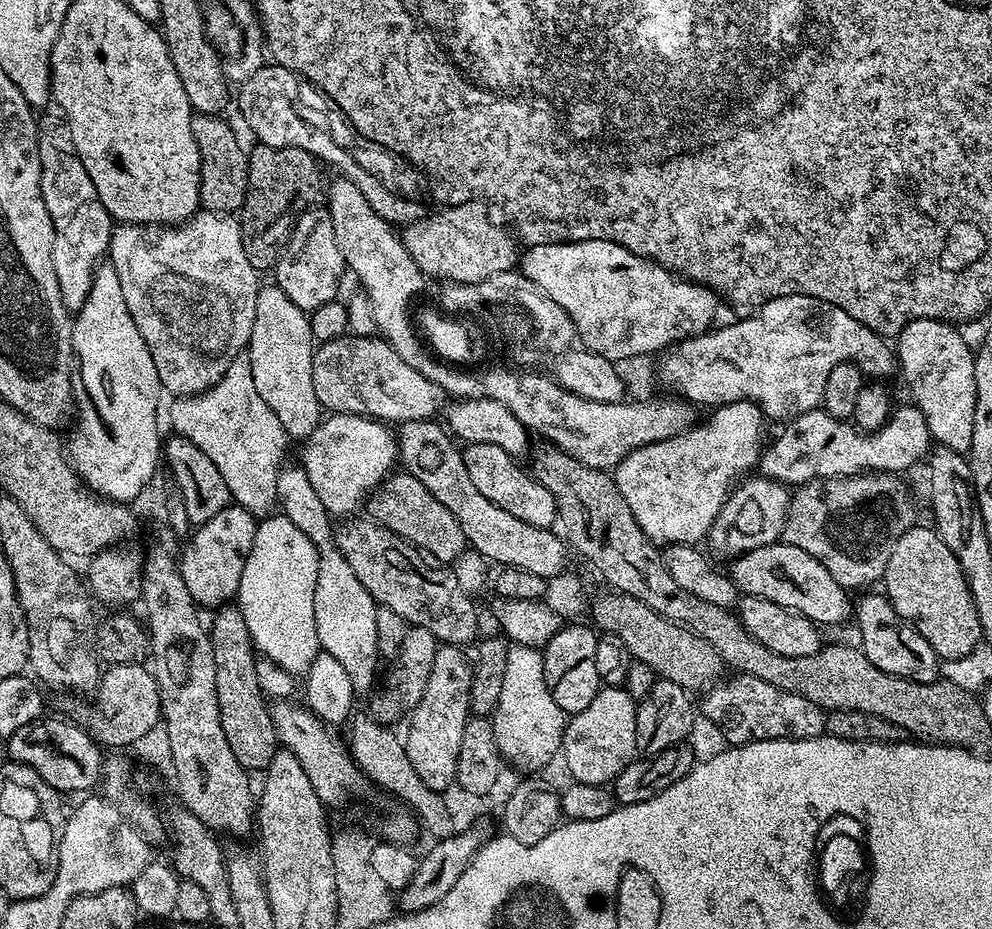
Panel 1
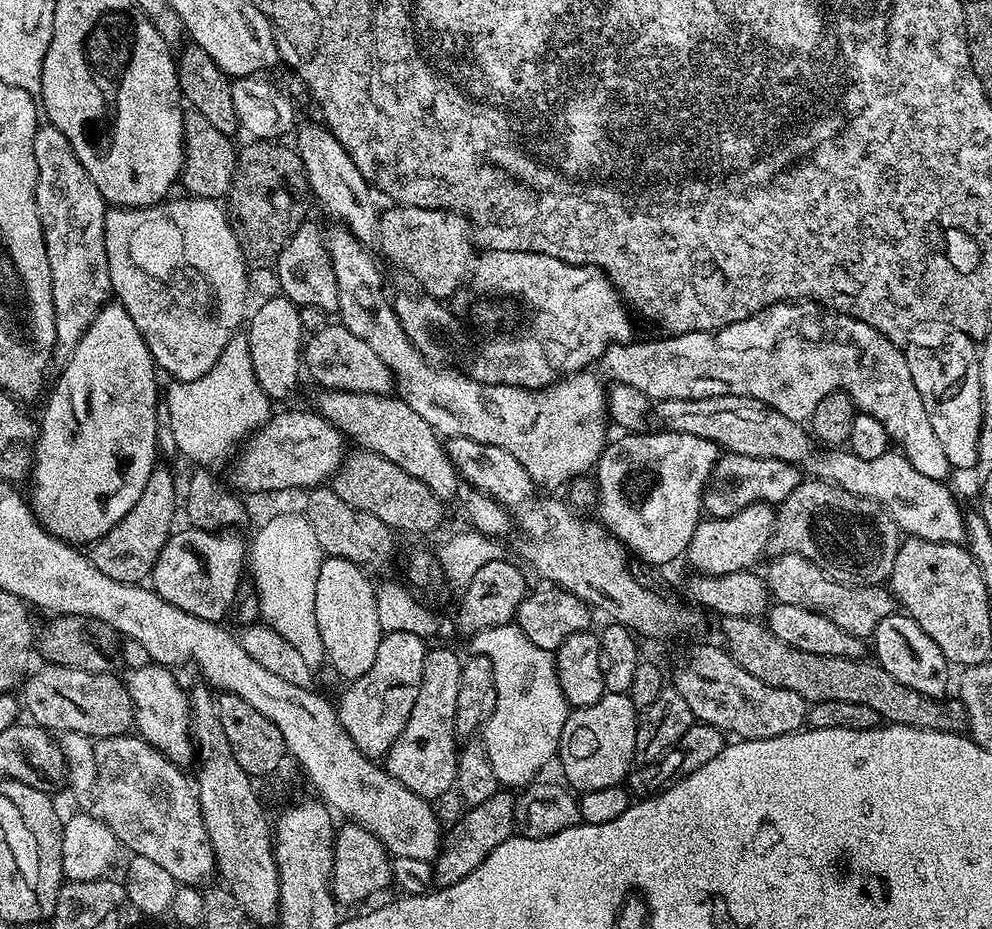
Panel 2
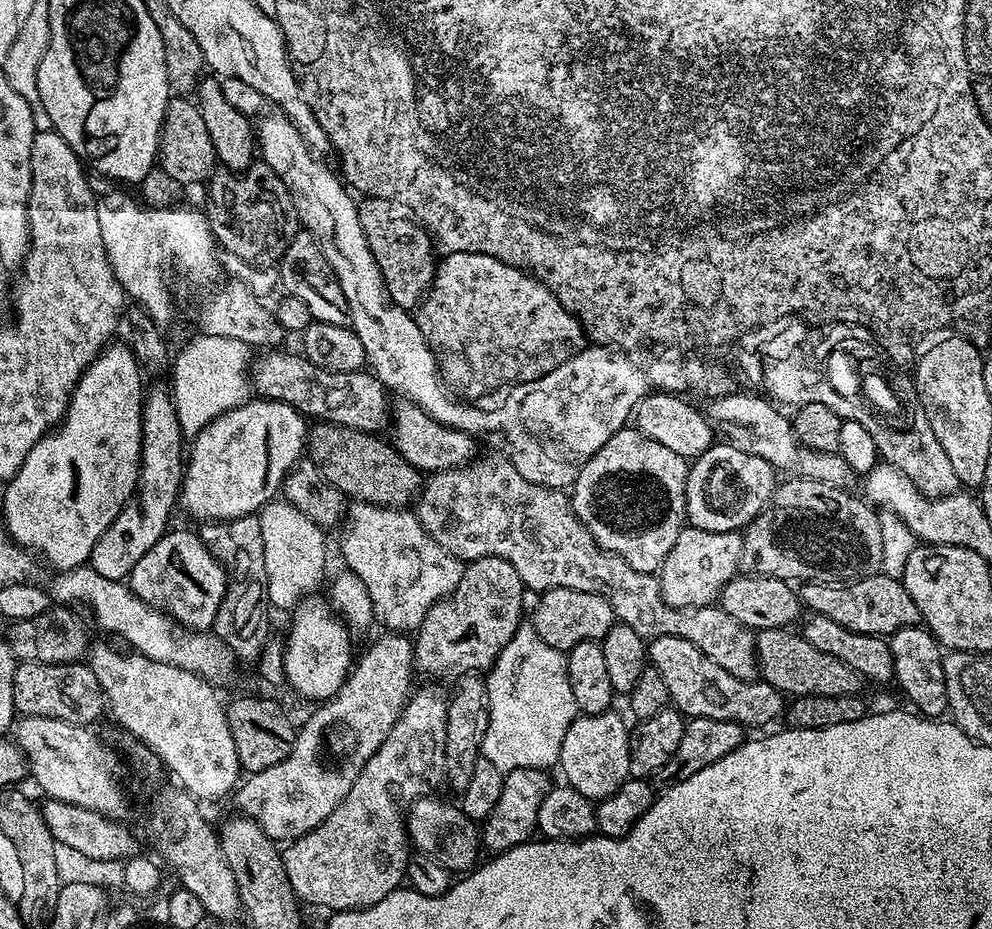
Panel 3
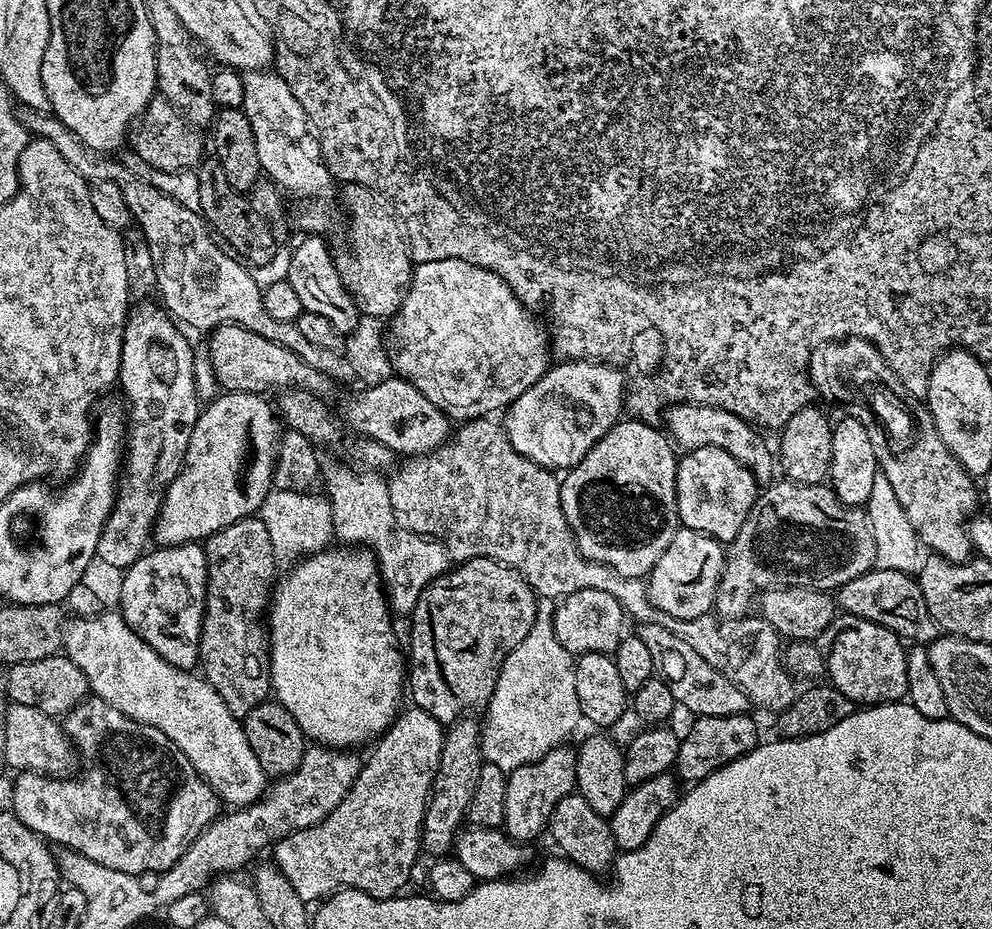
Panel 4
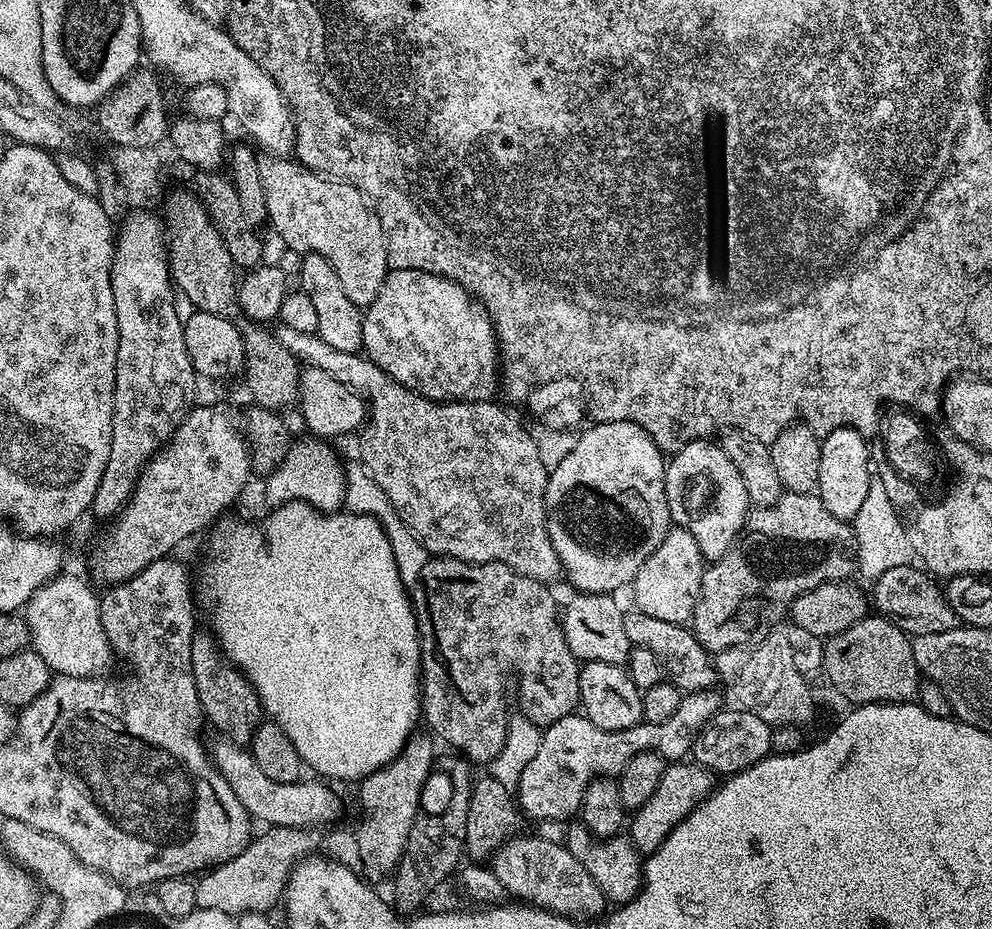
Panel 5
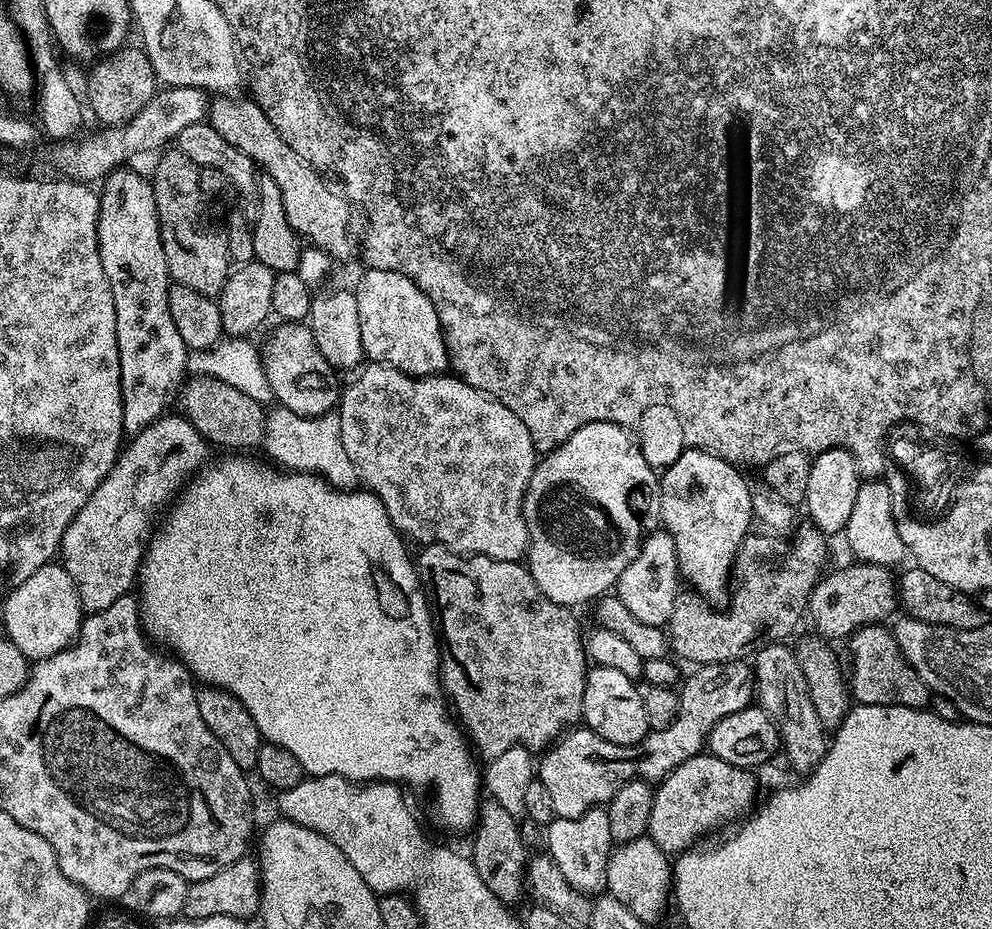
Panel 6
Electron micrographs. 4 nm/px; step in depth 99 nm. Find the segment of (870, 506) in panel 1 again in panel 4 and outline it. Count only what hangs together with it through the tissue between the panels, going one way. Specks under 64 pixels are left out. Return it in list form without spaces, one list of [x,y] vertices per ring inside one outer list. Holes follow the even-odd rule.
[[[781,479],[781,484],[772,482],[767,485],[768,488],[759,493],[756,498],[756,505],[750,510],[746,522],[742,522],[742,530],[738,530],[736,537],[727,545],[724,558],[724,572],[720,576],[720,585],[716,590],[715,611],[719,613],[725,621],[738,620],[749,615],[748,603],[755,601],[757,597],[771,588],[819,588],[821,590],[839,590],[843,584],[858,578],[862,574],[872,571],[876,564],[875,542],[871,530],[868,526],[868,517],[856,506],[845,506],[843,502],[833,494],[831,487],[827,483],[822,484],[794,484],[791,480]]]

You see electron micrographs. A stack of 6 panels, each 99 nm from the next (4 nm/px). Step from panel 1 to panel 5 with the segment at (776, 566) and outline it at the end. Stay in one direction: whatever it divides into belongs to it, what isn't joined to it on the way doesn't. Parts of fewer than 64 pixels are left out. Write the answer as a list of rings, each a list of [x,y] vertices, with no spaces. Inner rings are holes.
[[[912,564],[897,566],[887,570],[874,580],[876,589],[871,589],[870,596],[879,615],[907,632],[909,637],[922,634],[942,634],[946,630],[961,627],[962,621],[950,606],[945,589],[923,567]]]

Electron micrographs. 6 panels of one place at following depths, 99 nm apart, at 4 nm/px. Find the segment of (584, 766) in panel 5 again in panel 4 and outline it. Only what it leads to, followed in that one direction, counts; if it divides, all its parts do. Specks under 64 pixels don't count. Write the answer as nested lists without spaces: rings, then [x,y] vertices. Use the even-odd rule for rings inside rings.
[[[559,746],[533,764],[519,766],[507,773],[506,814],[502,825],[508,839],[532,842],[540,831],[549,827],[552,811],[564,796],[573,795],[576,787],[576,752],[568,746]]]

